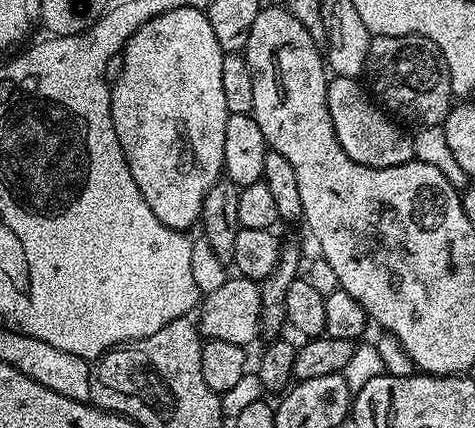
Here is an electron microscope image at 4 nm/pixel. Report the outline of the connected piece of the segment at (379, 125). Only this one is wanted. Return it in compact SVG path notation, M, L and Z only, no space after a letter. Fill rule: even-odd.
M333 76L328 83L328 110L342 143L342 151L363 165L369 164L370 158L380 165L399 165L410 153L410 141L400 134L401 126L373 98L369 90L354 77ZM384 145L388 149L384 149ZM368 153L372 157L368 157Z

